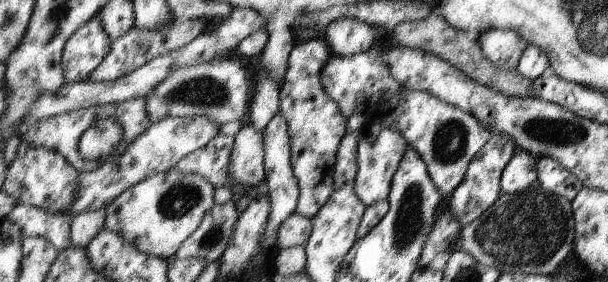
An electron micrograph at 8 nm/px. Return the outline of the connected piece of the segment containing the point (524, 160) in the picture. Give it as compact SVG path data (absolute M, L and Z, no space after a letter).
M517 149L501 175L500 189L504 194L512 194L528 189L537 180L536 163L532 154Z

